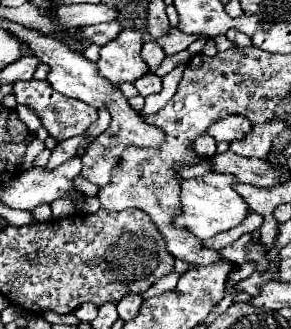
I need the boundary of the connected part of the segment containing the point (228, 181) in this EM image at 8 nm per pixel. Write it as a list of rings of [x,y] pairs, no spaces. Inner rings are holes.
[[[207,173],[201,177],[193,177],[193,179],[183,179],[179,189],[179,209],[181,213],[173,219],[173,225],[177,229],[185,229],[189,233],[193,233],[199,239],[209,239],[221,231],[227,231],[235,225],[239,225],[247,213],[249,213],[249,205],[247,201],[237,195],[233,191],[233,185],[237,181],[233,179],[233,175],[225,175],[225,173]]]

